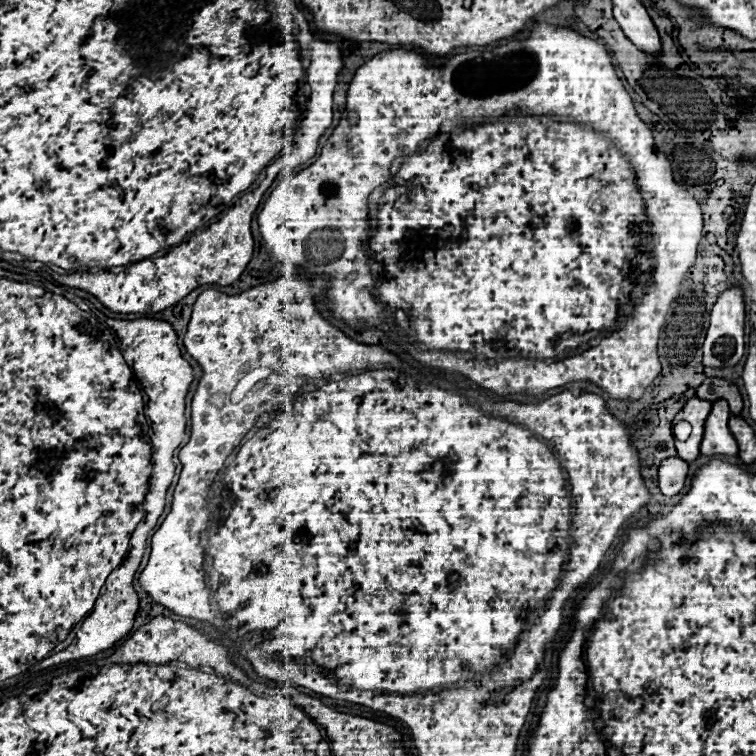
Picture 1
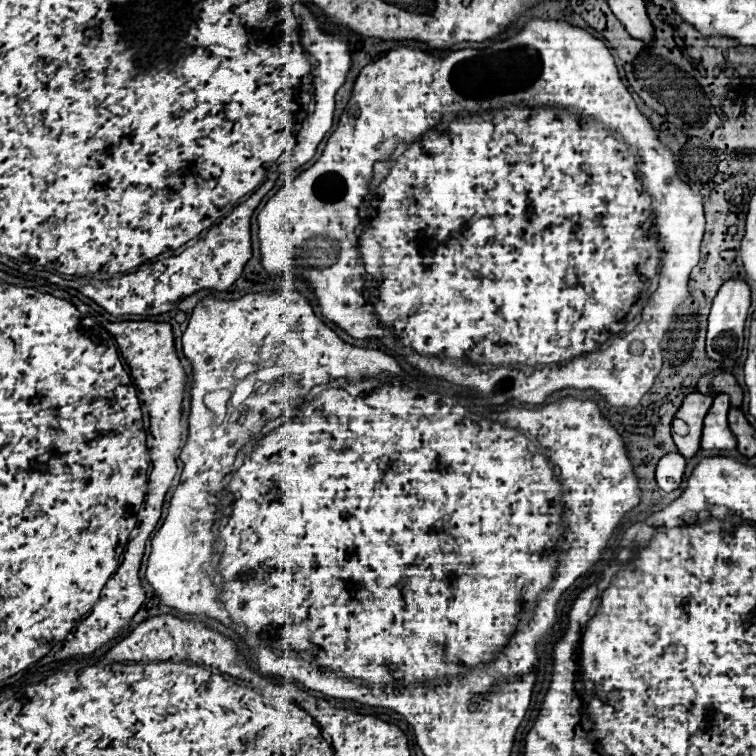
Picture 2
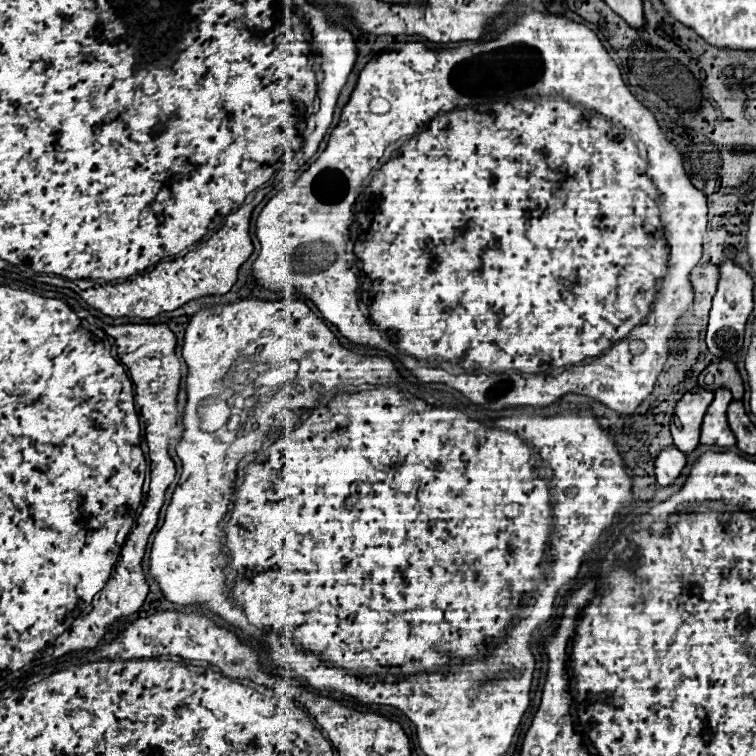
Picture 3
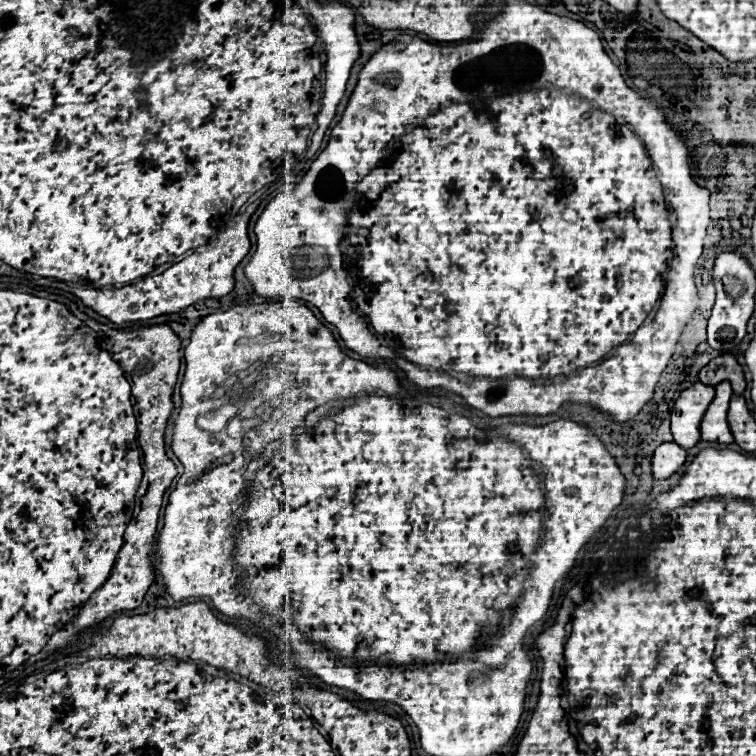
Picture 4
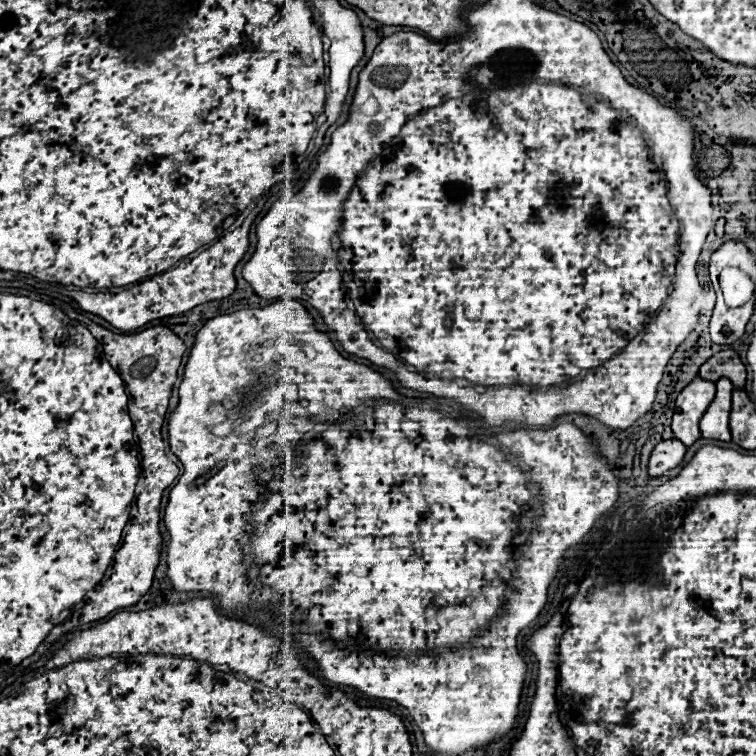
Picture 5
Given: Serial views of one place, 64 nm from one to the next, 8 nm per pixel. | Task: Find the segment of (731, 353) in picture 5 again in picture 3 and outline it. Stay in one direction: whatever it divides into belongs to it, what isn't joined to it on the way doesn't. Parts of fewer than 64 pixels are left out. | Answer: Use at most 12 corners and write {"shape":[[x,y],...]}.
{"shape":[[720,358],[698,376],[698,386],[730,388],[742,400],[744,384],[736,364]]}

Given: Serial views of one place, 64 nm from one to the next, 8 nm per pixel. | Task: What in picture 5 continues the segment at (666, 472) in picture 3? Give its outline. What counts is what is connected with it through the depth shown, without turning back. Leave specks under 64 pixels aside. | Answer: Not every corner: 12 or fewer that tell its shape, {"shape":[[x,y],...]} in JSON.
{"shape":[[662,440],[652,450],[648,474],[678,466],[686,446],[680,440]]}

